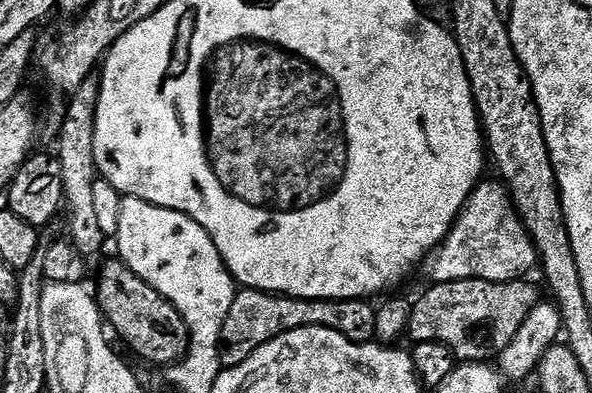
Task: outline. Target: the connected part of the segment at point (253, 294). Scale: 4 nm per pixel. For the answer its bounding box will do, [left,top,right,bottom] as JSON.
[223,288,377,367]

